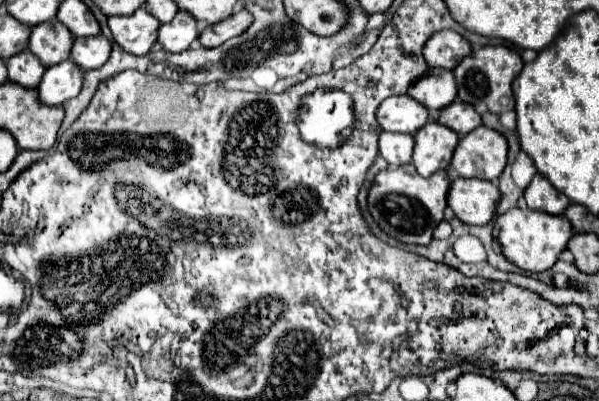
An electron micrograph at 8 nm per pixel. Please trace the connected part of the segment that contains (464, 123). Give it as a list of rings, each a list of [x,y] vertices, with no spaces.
[[[453,103],[445,109],[441,109],[439,115],[439,123],[451,127],[453,131],[467,135],[469,131],[473,131],[475,127],[481,125],[481,115],[475,111],[473,105],[465,105],[465,103]]]

